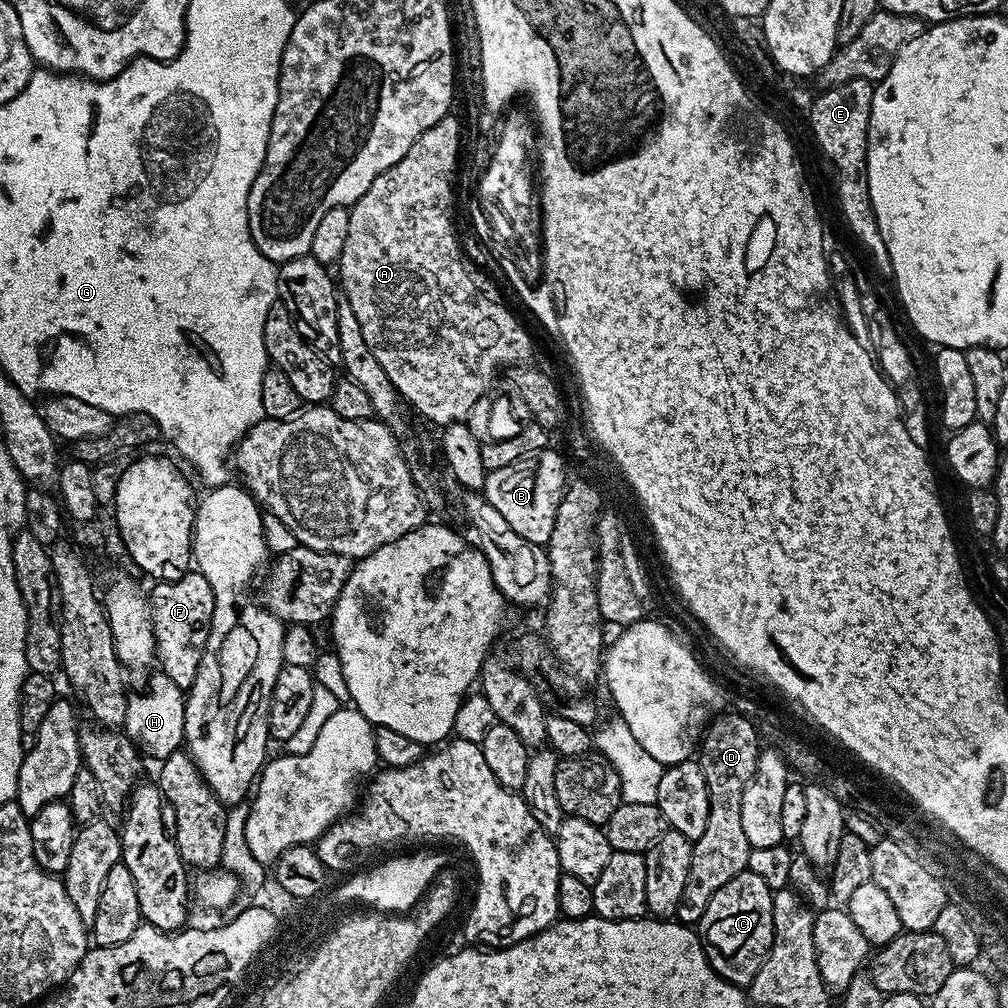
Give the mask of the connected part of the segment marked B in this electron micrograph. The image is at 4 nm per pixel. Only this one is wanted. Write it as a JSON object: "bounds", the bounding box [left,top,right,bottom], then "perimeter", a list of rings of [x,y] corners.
{"bounds":[482,448,566,546],"perimeter":[[[543,448],[525,460],[502,466],[502,470],[489,472],[482,489],[490,506],[494,506],[494,510],[498,510],[498,514],[502,514],[506,522],[510,522],[510,530],[514,530],[514,534],[522,534],[526,542],[534,542],[541,546],[547,545],[550,538],[566,485],[564,460],[554,448]]]}

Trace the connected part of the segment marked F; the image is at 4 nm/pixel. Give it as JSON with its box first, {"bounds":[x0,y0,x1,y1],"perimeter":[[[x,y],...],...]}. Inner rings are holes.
{"bounds":[150,570,216,690],"perimeter":[[[189,570],[179,576],[177,580],[166,580],[155,586],[157,588],[150,592],[150,607],[153,616],[153,632],[156,635],[158,668],[170,682],[174,682],[175,686],[181,690],[187,690],[196,680],[198,666],[202,662],[202,654],[206,650],[206,642],[212,629],[216,595],[214,590],[210,590],[210,582],[206,582],[206,578],[199,570]]]}

